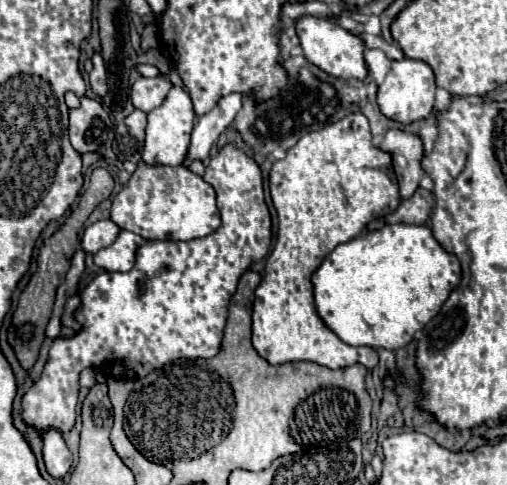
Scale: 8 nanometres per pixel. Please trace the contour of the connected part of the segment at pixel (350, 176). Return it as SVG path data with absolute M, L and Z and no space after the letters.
M352 113L340 119L338 123L330 123L318 131L306 133L292 149L288 149L286 157L272 165L270 195L278 211L278 237L266 261L266 275L254 293L254 349L270 365L282 365L288 361L314 361L330 369L350 367L358 363L358 349L340 341L338 335L324 325L314 305L310 279L318 265L328 257L328 253L336 245L358 237L370 221L386 217L398 207L400 193L392 167L392 157L390 153L372 145L368 119L362 113Z

